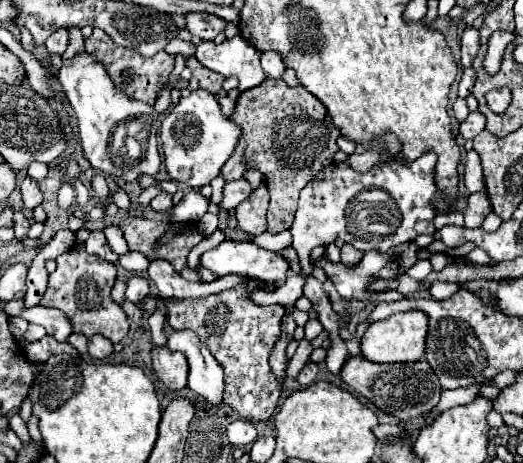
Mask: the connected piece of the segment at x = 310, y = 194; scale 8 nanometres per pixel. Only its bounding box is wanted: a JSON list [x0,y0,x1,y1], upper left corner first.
[248,152,446,308]

